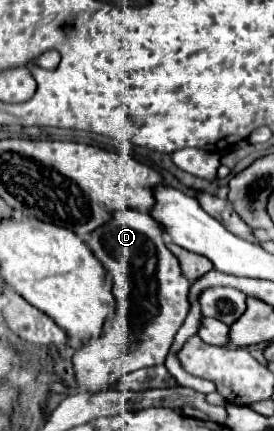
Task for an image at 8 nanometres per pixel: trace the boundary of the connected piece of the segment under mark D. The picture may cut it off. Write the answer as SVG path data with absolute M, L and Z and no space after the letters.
M129 207L115 211L105 225L89 233L87 247L103 263L117 305L103 333L85 341L73 353L71 363L77 385L87 393L101 393L117 385L121 375L165 363L173 337L189 311L187 295L191 283L183 277L177 257L167 249L163 229L147 213Z

